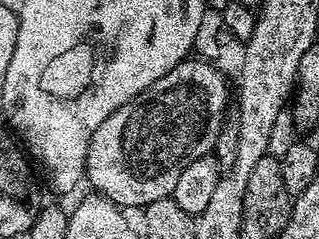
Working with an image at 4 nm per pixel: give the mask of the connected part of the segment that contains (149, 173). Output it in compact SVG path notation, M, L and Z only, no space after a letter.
M207 60L177 64L177 68L165 72L157 84L145 88L145 92L129 104L117 108L117 112L113 112L113 116L109 116L109 120L105 120L91 137L85 171L86 181L91 181L90 189L120 208L142 208L153 204L153 200L172 197L181 172L199 157L214 151L223 130L223 120L228 117L227 78L217 67Z

